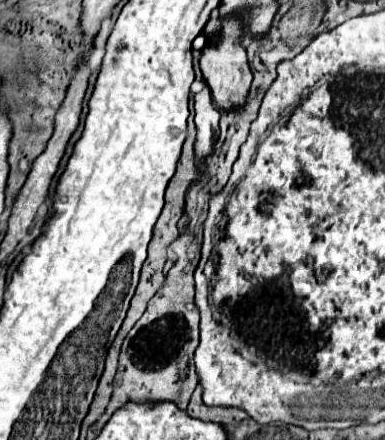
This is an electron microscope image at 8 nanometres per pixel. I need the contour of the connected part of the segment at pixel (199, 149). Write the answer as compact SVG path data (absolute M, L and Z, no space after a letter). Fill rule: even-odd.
M206 82L204 88L194 94L194 108L196 108L196 128L198 128L194 150L196 150L196 158L204 160L212 152L212 144L218 136L218 120L220 120L220 112L218 108L212 106L212 92Z

